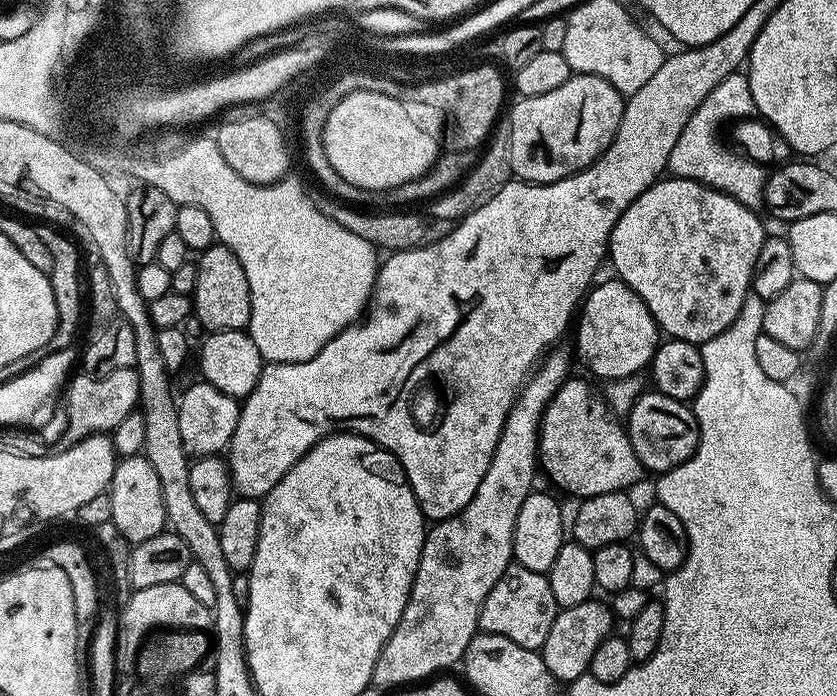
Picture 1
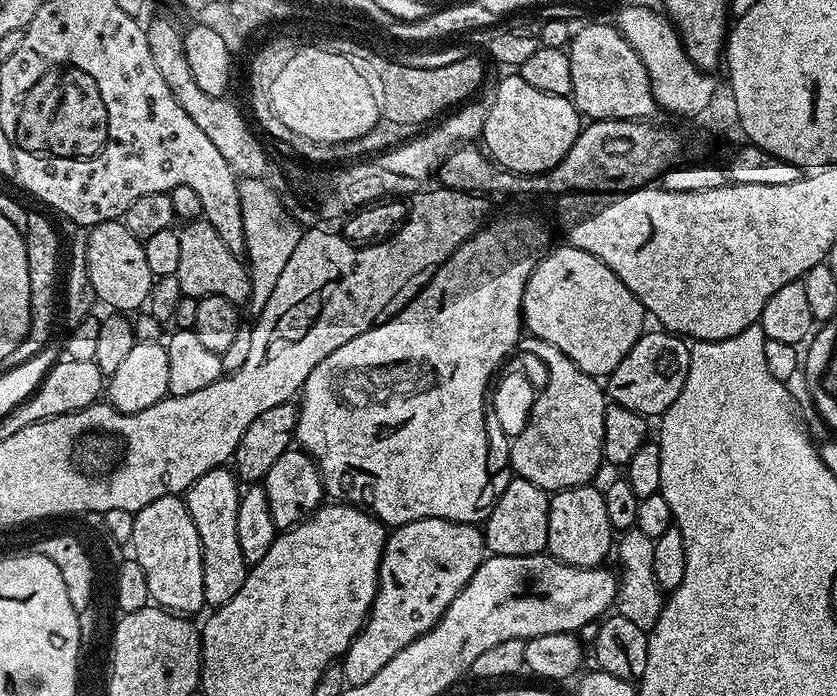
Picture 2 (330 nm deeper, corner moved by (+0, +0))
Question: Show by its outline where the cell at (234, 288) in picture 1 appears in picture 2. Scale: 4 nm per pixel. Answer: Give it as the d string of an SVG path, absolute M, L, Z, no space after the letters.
M203 218L189 220L179 229L179 233L180 252L175 276L185 296L217 296L237 306L247 305L252 297L252 275L248 272L247 263L232 252L226 242L222 242L212 223Z

